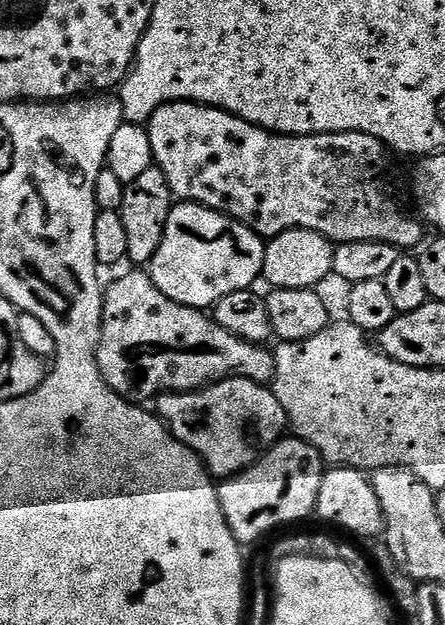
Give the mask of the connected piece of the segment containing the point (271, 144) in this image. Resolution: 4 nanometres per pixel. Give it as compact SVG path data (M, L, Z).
M172 100L159 106L159 110L151 114L147 127L154 165L163 170L178 201L213 208L240 224L246 224L262 238L302 228L323 234L334 245L383 242L399 250L413 250L417 243L420 245L426 239L422 221L416 215L408 216L401 209L400 202L389 193L391 152L382 140L371 134L324 132L310 136L282 136L221 108L194 104L191 100Z

